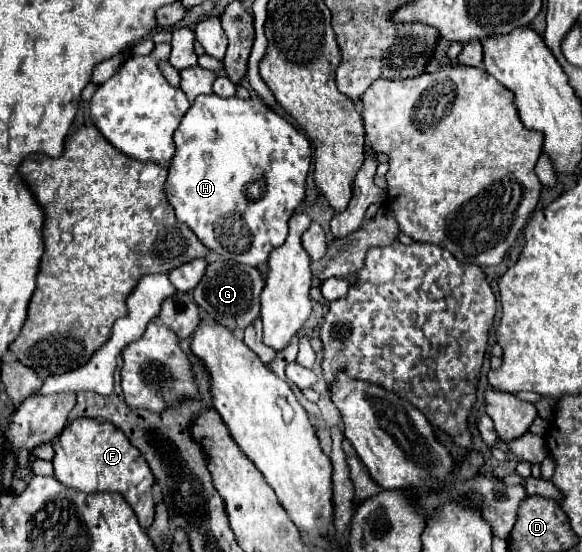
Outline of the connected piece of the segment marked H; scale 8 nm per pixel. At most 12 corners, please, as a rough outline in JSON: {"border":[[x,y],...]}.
{"border":[[199,95],[165,191],[199,241],[259,267],[311,143],[261,99]]}

